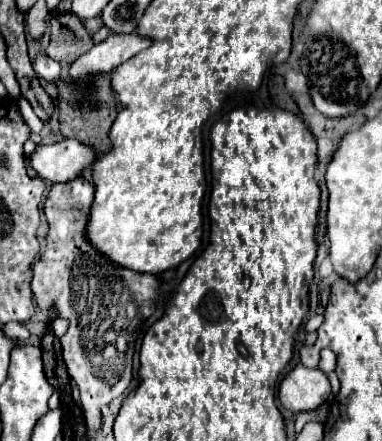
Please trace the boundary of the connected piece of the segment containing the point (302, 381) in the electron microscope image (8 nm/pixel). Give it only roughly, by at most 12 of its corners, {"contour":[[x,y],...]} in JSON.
{"contour":[[295,366],[279,384],[287,410],[309,412],[331,396],[323,370]]}

